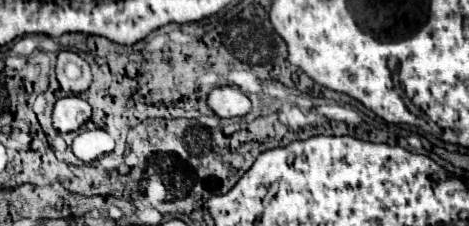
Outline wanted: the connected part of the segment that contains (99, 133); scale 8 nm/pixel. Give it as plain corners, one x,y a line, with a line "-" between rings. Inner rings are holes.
86,130
78,134
72,142
72,152
82,160
82,162
94,162
100,156
108,154
114,150
114,138
106,134
104,130

